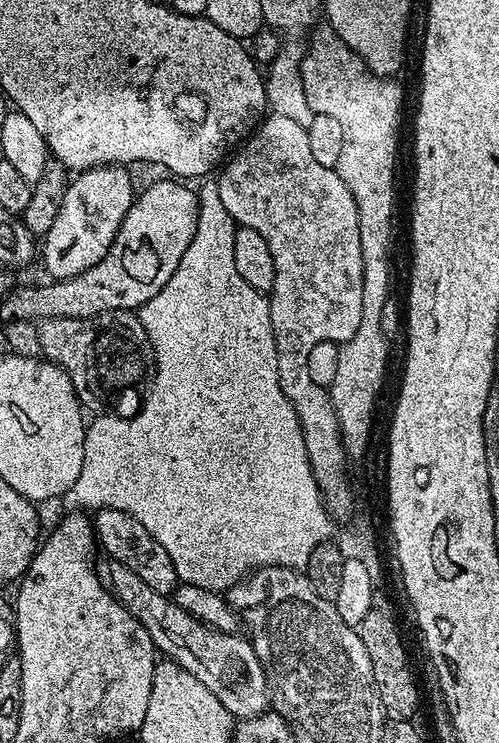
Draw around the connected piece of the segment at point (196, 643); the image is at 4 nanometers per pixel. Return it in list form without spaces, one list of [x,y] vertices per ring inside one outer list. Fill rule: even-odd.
[[[109,563],[106,580],[117,598],[146,626],[146,632],[154,642],[157,653],[163,654],[167,659],[180,664],[187,672],[194,674],[198,682],[202,682],[211,692],[221,700],[221,704],[233,716],[243,718],[257,716],[269,711],[270,693],[268,691],[268,679],[264,668],[260,665],[260,659],[254,654],[251,639],[245,638],[236,632],[223,632],[203,624],[198,618],[186,614],[182,606],[172,601],[171,595],[158,593],[146,586],[134,570],[130,570],[125,564]],[[228,668],[236,672],[232,680],[228,680]]]

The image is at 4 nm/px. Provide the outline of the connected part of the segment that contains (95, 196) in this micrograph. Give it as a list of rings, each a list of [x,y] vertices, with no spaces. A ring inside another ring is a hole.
[[[103,164],[100,168],[87,168],[69,183],[62,210],[42,238],[42,260],[52,280],[69,280],[106,258],[106,250],[118,234],[122,218],[130,210],[134,199],[132,176],[127,167]]]

